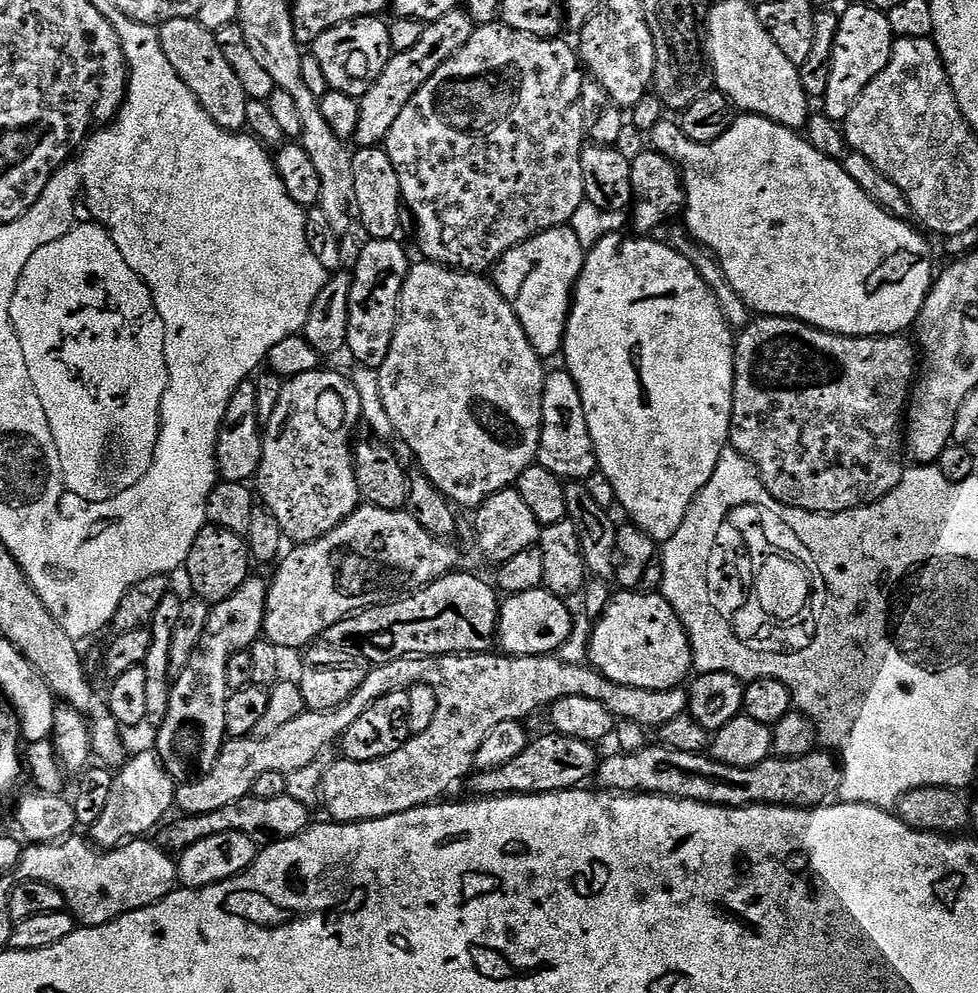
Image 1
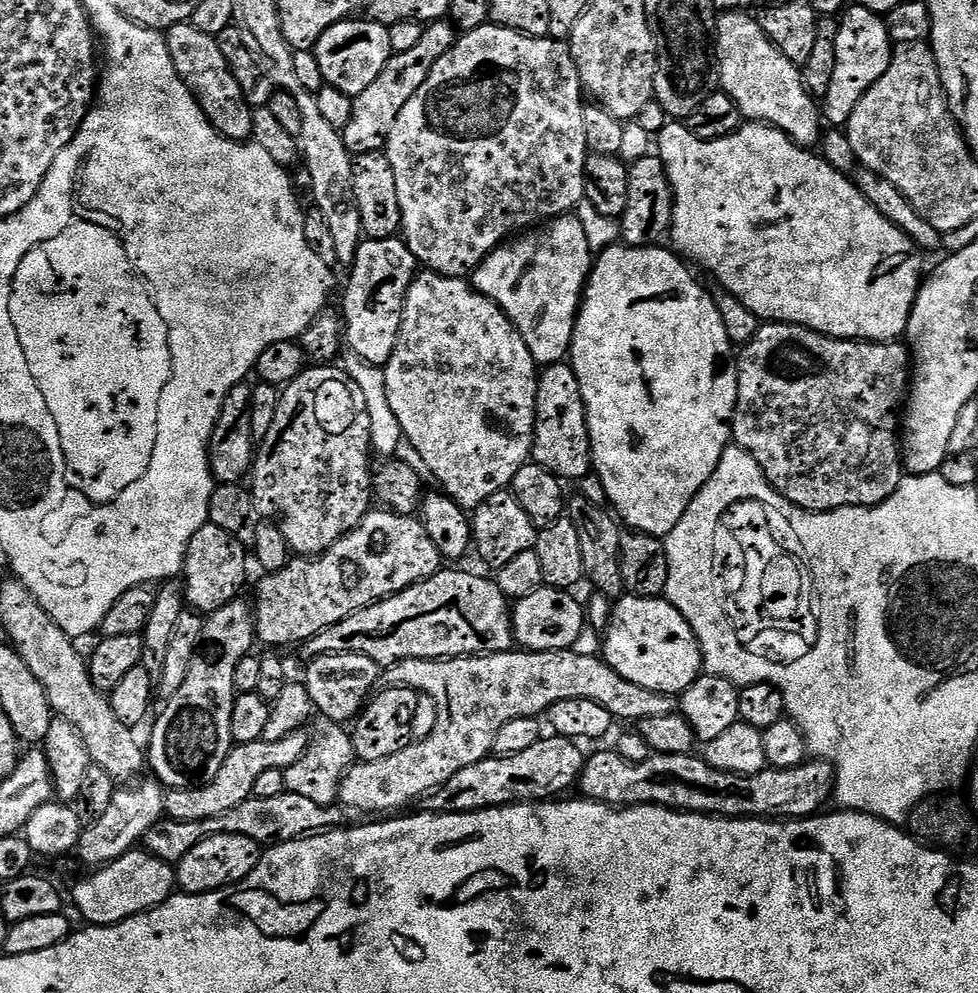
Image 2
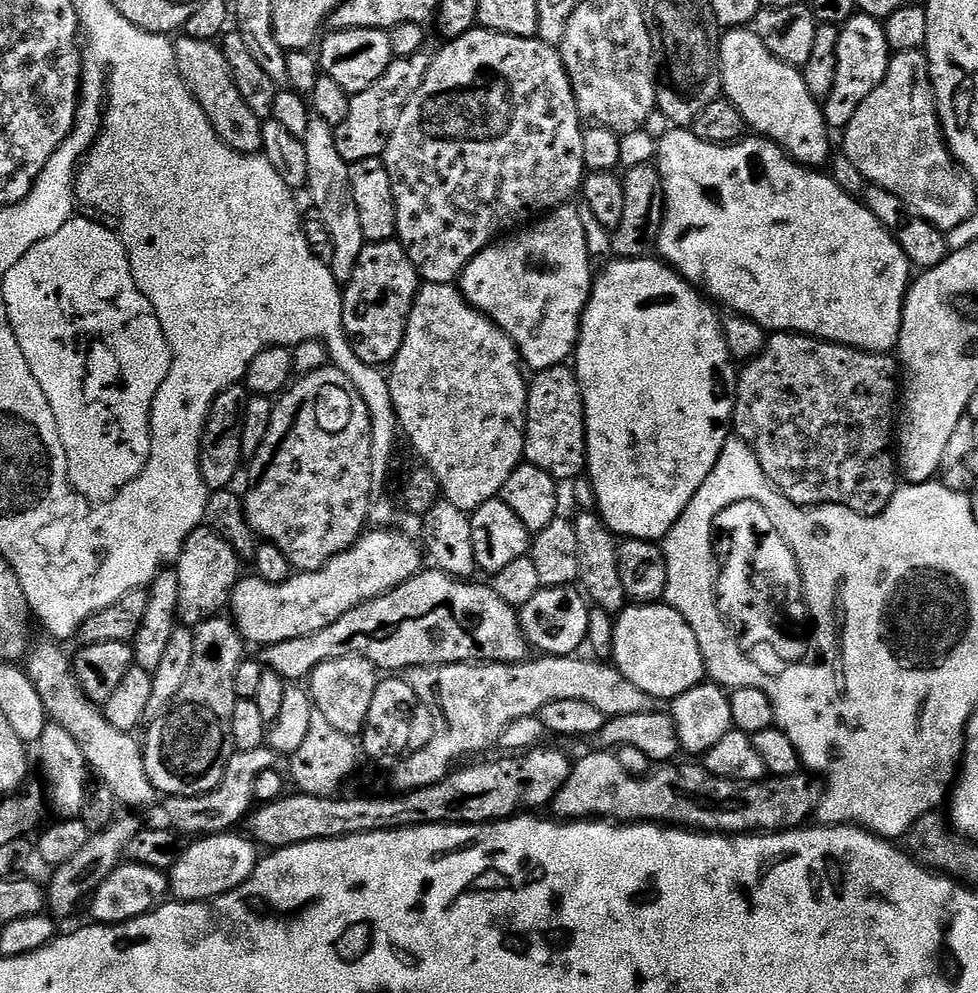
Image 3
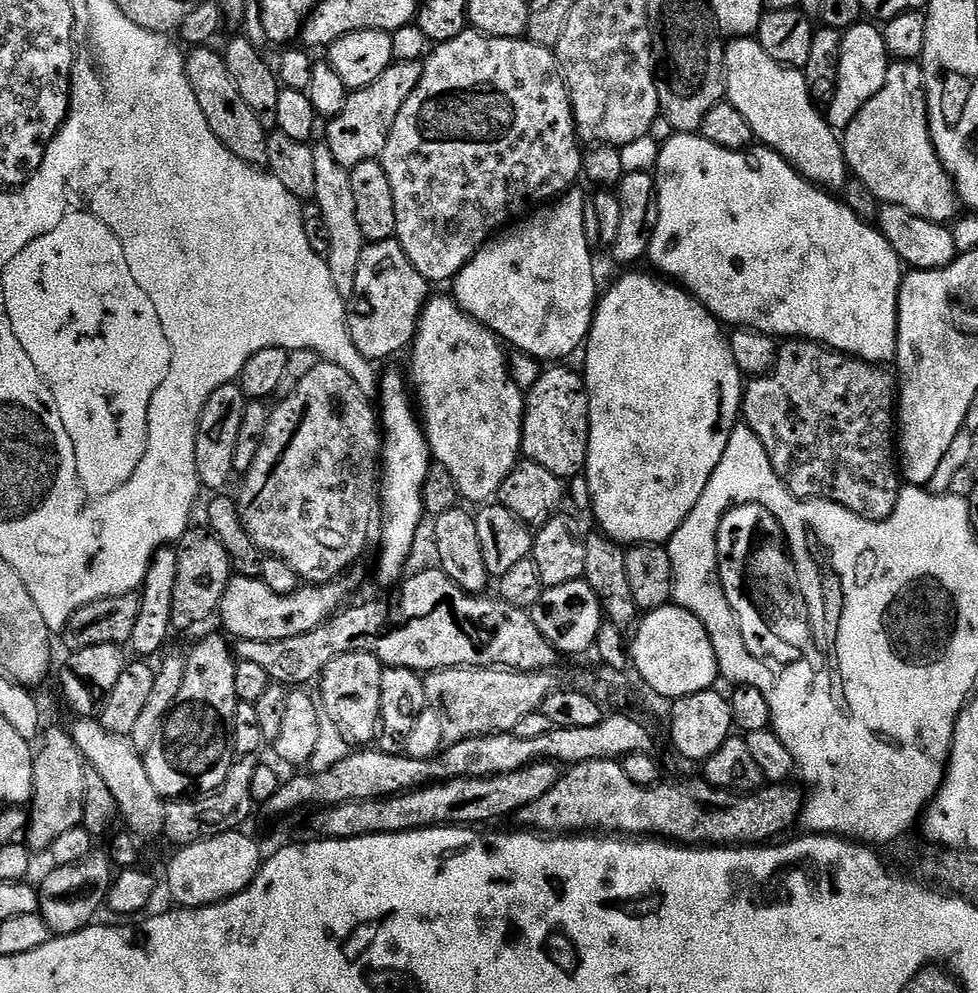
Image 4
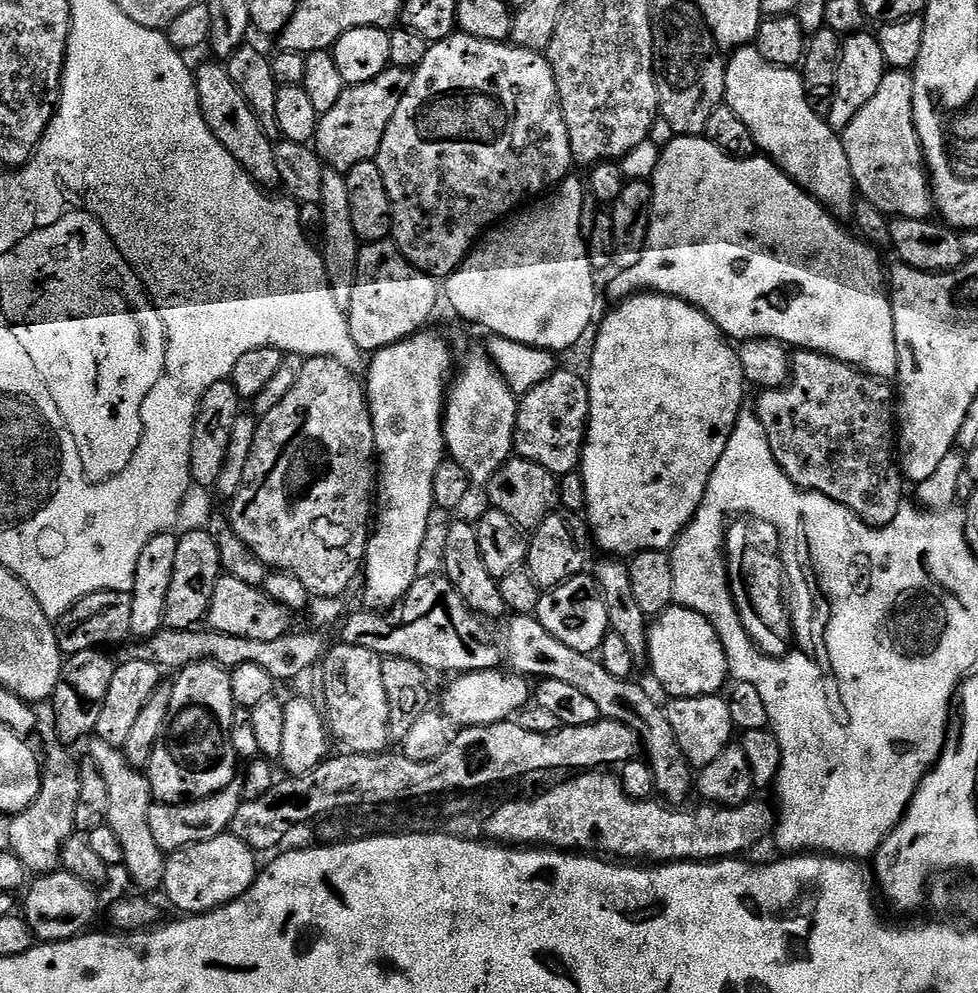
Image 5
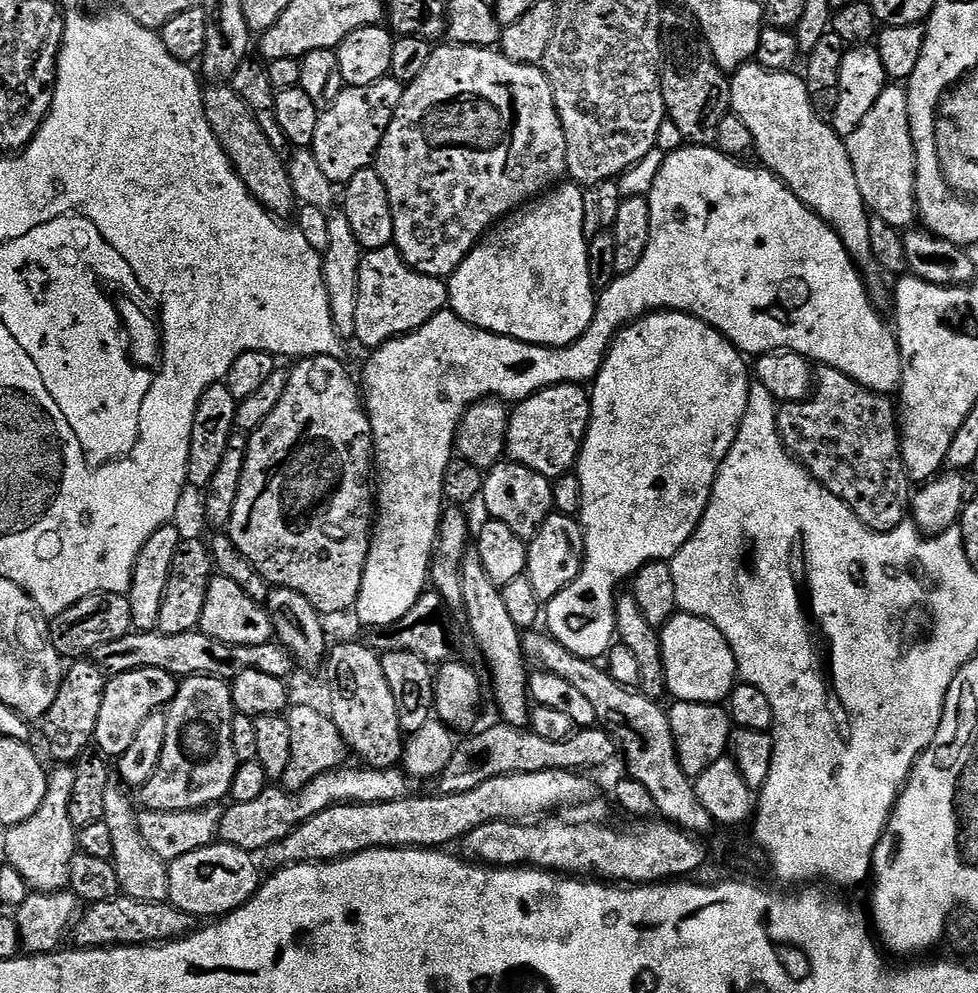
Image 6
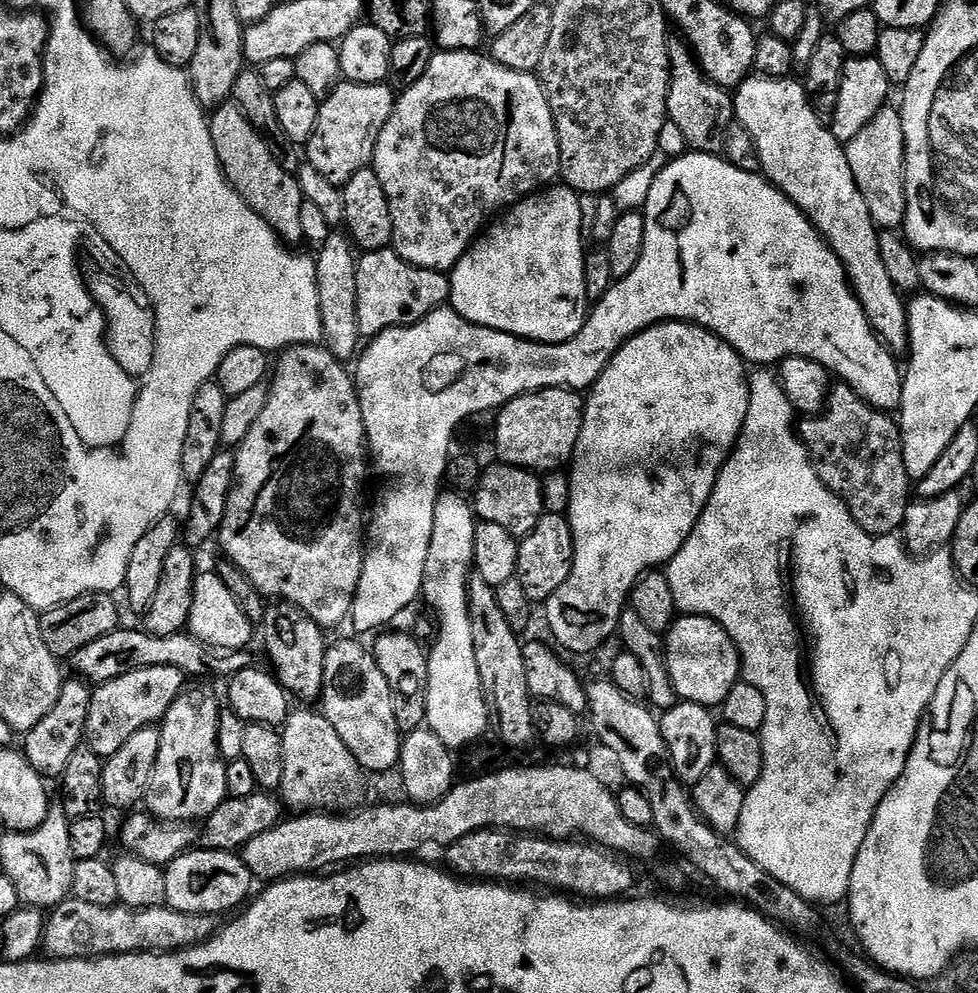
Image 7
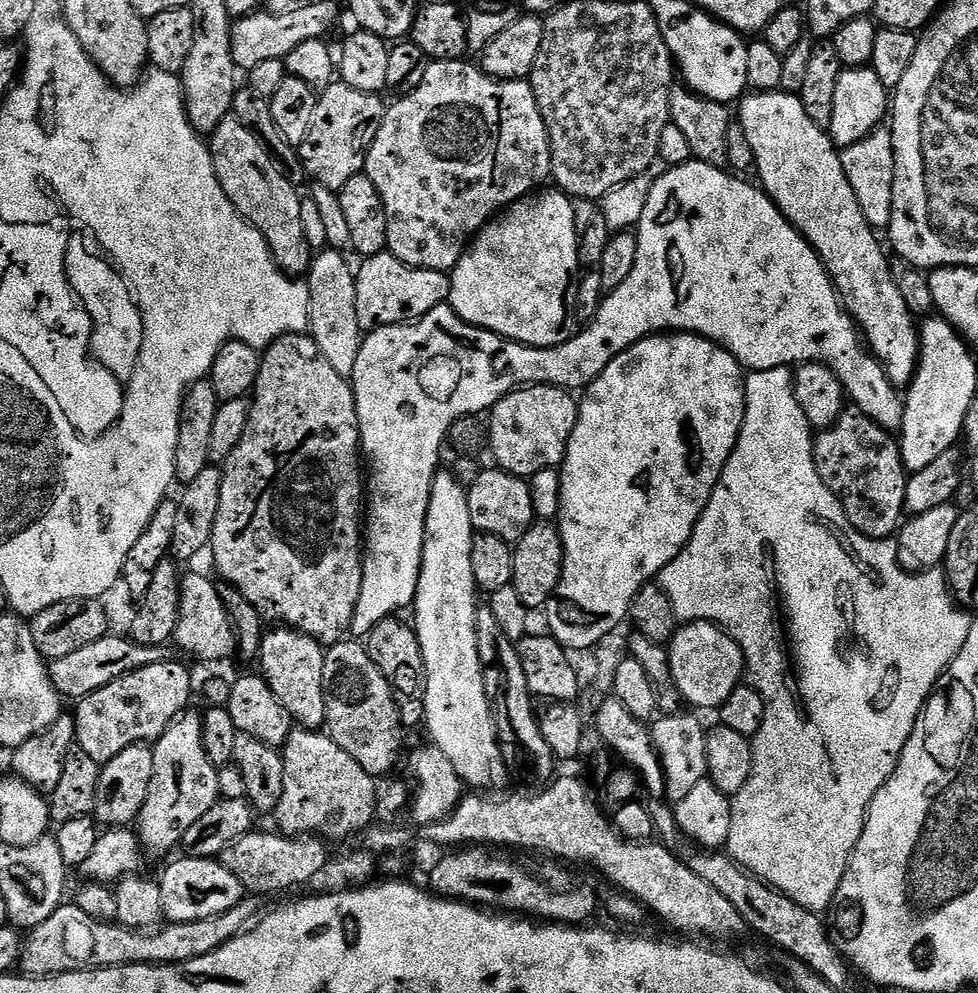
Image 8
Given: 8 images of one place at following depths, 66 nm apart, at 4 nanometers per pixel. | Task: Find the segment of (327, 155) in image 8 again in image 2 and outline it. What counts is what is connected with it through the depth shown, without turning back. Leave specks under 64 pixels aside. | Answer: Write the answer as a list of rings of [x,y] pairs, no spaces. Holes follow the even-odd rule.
[[[447,19],[433,20],[425,27],[422,39],[411,50],[392,55],[386,62],[382,74],[378,74],[378,78],[374,78],[374,82],[370,82],[370,86],[366,86],[362,94],[354,97],[352,118],[342,129],[344,145],[353,157],[371,152],[384,152],[387,149],[390,130],[394,130],[394,122],[398,122],[402,106],[406,106],[406,102],[410,102],[410,98],[418,94],[422,82],[430,78],[430,70],[434,70],[438,58],[450,51],[456,45],[457,39],[457,29]]]

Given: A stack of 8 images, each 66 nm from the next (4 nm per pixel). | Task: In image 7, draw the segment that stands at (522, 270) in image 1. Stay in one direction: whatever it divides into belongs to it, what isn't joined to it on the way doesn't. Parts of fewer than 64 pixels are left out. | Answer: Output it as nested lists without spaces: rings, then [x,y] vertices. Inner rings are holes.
[[[567,186],[556,187],[545,187],[516,201],[492,222],[497,224],[489,223],[486,230],[476,237],[472,247],[450,273],[450,307],[459,316],[471,324],[521,336],[523,340],[537,340],[540,344],[561,344],[582,330],[590,308],[584,277],[586,212],[584,216],[578,193]]]

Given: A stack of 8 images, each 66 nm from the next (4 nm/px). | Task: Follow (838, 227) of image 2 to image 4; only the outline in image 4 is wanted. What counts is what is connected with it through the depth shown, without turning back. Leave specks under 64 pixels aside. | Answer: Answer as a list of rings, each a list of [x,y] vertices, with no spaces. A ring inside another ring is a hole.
[[[673,134],[668,141],[662,145],[657,158],[654,169],[656,178],[656,189],[658,190],[658,226],[652,235],[652,241],[648,247],[647,259],[652,260],[652,264],[657,268],[657,273],[663,274],[669,281],[675,282],[677,285],[683,286],[691,295],[695,296],[708,312],[715,316],[720,321],[721,325],[728,326],[732,324],[733,329],[737,328],[751,328],[754,332],[762,332],[765,336],[773,338],[799,338],[802,340],[815,340],[817,344],[823,344],[825,348],[832,348],[836,352],[843,352],[846,356],[854,356],[857,360],[865,360],[867,364],[879,364],[881,366],[888,366],[896,359],[896,315],[898,314],[898,294],[900,293],[900,282],[902,279],[902,261],[894,250],[894,246],[887,238],[881,234],[879,227],[867,224],[862,218],[858,218],[858,214],[854,214],[854,210],[850,210],[847,203],[843,199],[835,200],[831,191],[823,188],[818,188],[814,184],[808,183],[799,172],[795,172],[785,160],[783,160],[778,153],[773,152],[772,149],[763,146],[753,146],[743,152],[731,152],[722,146],[714,146],[714,142],[705,140],[699,134]]]

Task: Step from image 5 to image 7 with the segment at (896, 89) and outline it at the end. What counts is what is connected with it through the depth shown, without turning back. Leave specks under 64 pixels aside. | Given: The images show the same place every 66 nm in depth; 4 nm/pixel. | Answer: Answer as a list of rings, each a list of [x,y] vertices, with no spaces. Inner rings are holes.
[[[885,106],[878,110],[870,118],[870,122],[866,122],[866,126],[858,134],[854,134],[852,140],[847,141],[844,153],[850,162],[850,171],[854,173],[854,182],[858,182],[862,198],[866,198],[866,206],[877,229],[899,229],[906,214],[904,131],[899,107]]]

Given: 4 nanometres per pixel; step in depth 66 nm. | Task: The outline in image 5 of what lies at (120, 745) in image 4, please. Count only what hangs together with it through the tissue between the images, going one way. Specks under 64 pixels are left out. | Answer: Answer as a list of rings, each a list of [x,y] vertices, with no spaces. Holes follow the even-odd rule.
[[[93,739],[88,746],[87,755],[98,766],[98,774],[102,774],[102,779],[106,782],[106,791],[110,798],[106,826],[114,830],[122,846],[123,871],[128,871],[133,886],[144,891],[141,893],[159,893],[164,887],[166,853],[158,846],[158,842],[154,842],[154,834],[150,831],[150,806],[154,797],[147,775],[141,769],[130,766],[130,762],[119,748],[97,739]]]

